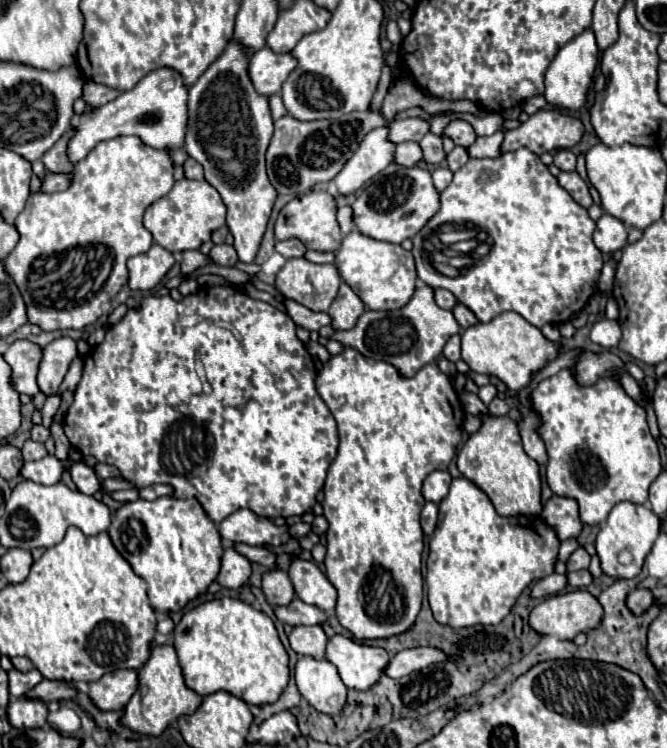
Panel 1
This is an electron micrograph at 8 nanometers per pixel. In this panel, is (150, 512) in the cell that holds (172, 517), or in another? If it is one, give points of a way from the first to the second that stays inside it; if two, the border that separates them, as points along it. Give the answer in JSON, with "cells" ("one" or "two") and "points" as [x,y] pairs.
{"cells":"one","points":[[159,519]]}

